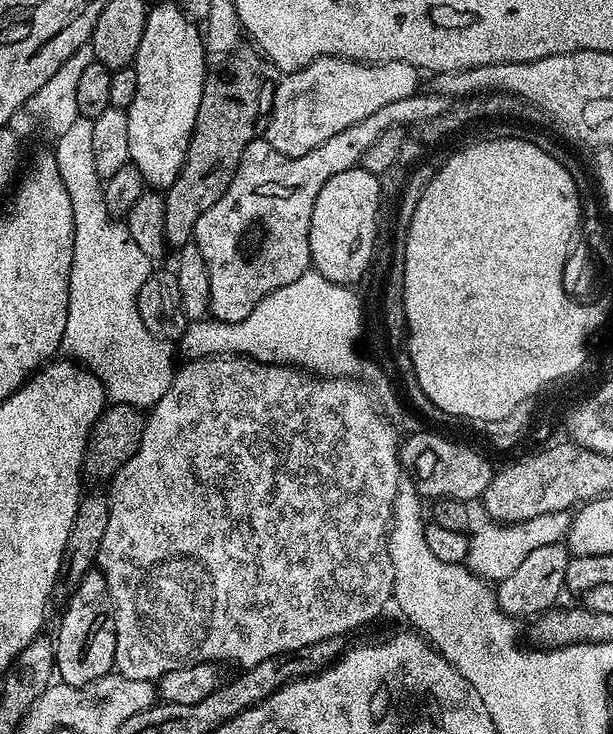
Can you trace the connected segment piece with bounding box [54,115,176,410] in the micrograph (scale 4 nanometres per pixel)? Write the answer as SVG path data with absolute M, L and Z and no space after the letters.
M79 115L67 131L63 131L54 140L58 174L62 174L62 182L66 185L66 194L70 194L70 206L74 210L74 258L70 266L66 330L62 330L60 352L73 362L83 362L88 371L102 381L109 401L134 405L144 410L155 405L170 388L170 382L175 376L176 361L174 362L173 345L146 329L138 312L137 294L153 271L153 261L148 255L142 254L142 250L138 250L134 238L130 238L127 223L116 218L88 220L91 216L104 212L104 181L94 167L93 135L92 121Z

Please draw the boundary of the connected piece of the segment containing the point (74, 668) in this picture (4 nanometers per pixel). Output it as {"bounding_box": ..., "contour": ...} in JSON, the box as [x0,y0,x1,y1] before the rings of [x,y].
{"bounding_box":[54,570,116,686],"contour":[[[99,570],[87,572],[78,582],[78,586],[71,589],[68,600],[68,609],[60,620],[60,629],[54,635],[56,645],[56,672],[63,683],[70,686],[82,686],[102,678],[106,673],[113,671],[116,663],[116,623],[112,613],[112,599],[110,590],[106,586],[106,578]]]}

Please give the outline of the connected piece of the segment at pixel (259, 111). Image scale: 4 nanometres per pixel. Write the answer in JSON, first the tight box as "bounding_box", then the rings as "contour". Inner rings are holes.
{"bounding_box":[163,51,278,250],"contour":[[[237,51],[219,69],[221,72],[217,76],[209,75],[205,79],[202,102],[198,102],[198,118],[194,122],[184,165],[176,181],[163,193],[166,206],[164,242],[169,249],[179,250],[190,243],[198,218],[202,218],[202,214],[206,214],[206,210],[226,194],[246,146],[261,135],[272,114],[278,69],[259,51],[256,52]]]}

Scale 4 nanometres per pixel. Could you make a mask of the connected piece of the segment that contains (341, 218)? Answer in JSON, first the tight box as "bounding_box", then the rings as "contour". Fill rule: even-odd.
{"bounding_box":[310,166,380,286],"contour":[[[362,166],[342,170],[322,186],[318,202],[314,202],[314,214],[310,214],[312,268],[330,282],[356,286],[372,260],[376,219],[380,216],[380,180],[377,173],[367,172]]]}

